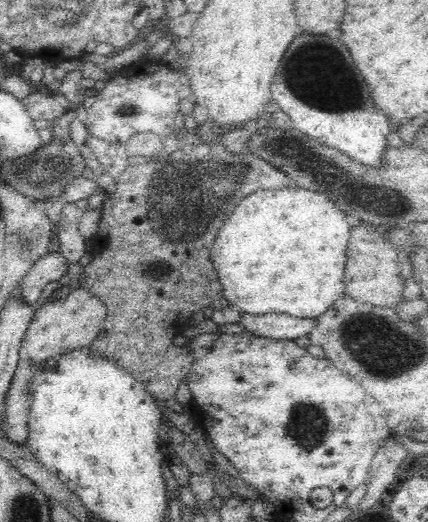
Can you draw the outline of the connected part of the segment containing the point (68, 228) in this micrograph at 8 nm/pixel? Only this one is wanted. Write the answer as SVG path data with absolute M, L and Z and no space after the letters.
M66 203L57 222L57 240L60 253L68 260L69 265L76 265L79 258L85 254L85 239L79 233L79 223L83 211L75 203Z

